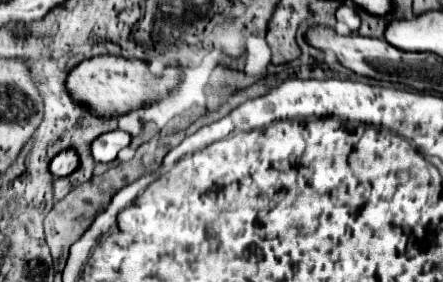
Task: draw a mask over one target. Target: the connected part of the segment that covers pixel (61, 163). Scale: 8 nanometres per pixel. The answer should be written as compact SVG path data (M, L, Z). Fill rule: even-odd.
M60 151L52 163L50 163L50 171L56 175L56 177L64 177L64 175L70 175L76 171L78 167L78 153L76 151Z

